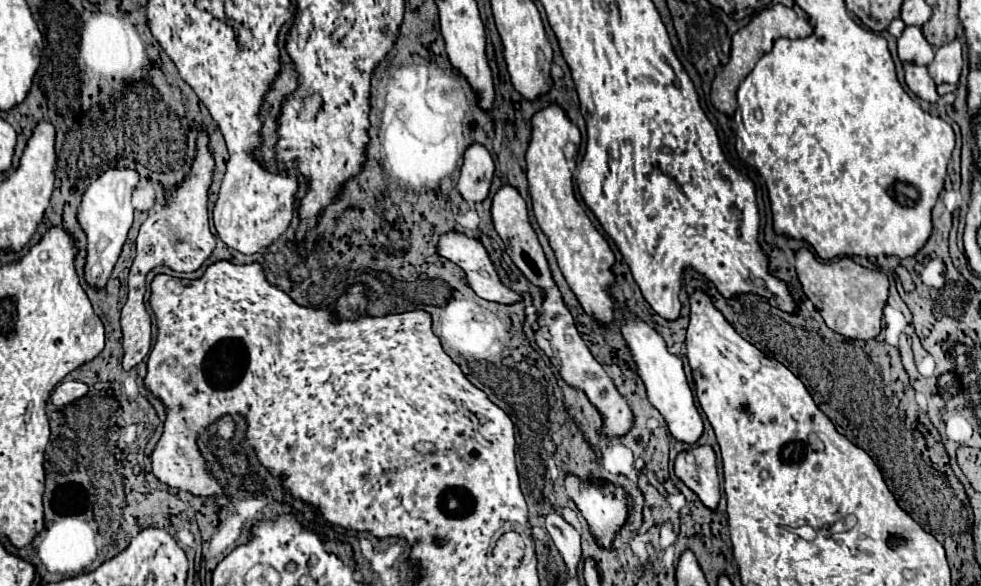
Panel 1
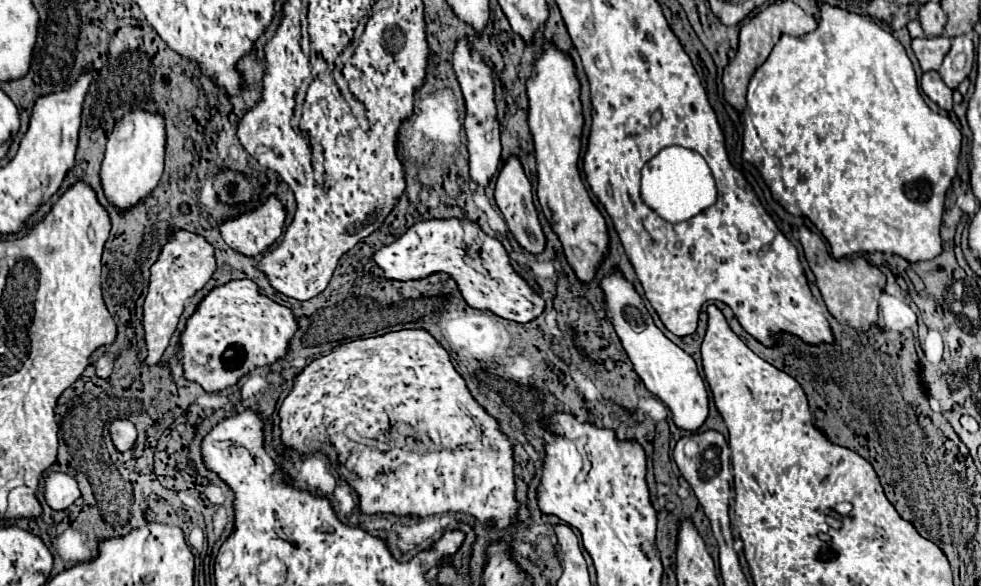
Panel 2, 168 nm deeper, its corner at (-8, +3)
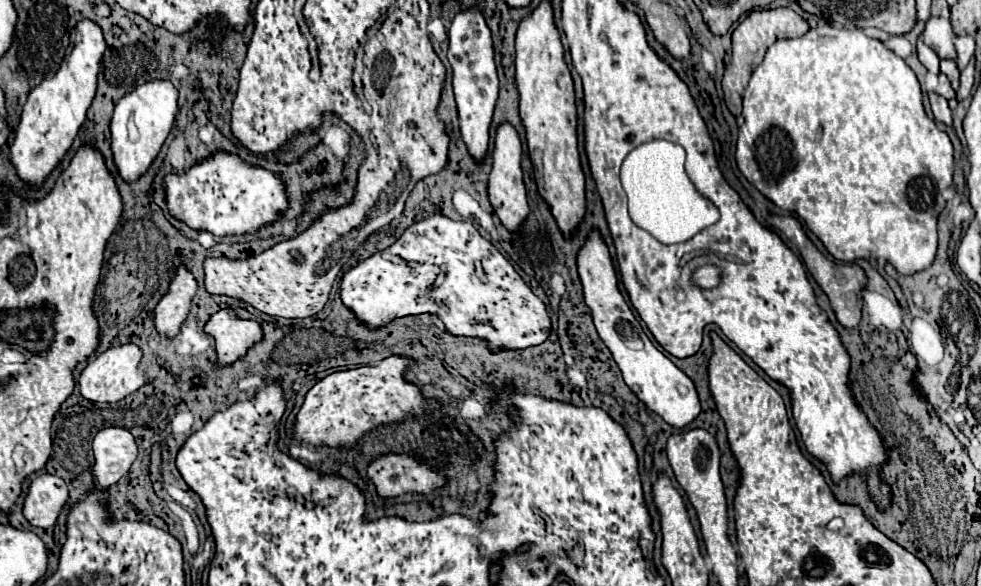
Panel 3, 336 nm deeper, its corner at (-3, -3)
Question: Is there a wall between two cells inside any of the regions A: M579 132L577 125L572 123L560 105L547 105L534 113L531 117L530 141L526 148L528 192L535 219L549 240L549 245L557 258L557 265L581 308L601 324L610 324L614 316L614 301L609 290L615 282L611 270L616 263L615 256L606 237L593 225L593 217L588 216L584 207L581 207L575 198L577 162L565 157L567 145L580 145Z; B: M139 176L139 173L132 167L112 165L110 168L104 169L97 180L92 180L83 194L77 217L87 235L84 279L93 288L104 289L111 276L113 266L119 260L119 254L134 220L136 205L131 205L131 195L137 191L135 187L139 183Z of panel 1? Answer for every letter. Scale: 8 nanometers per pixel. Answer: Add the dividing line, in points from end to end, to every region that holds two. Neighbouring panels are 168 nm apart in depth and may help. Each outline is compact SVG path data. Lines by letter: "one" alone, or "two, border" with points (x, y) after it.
A: one
B: one

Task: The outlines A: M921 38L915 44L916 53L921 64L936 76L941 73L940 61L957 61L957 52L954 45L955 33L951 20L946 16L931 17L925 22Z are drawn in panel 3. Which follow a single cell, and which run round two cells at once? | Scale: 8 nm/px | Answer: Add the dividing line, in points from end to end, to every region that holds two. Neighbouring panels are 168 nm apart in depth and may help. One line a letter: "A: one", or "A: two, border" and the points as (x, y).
A: two, border (920, 38), (925, 45), (941, 58)

